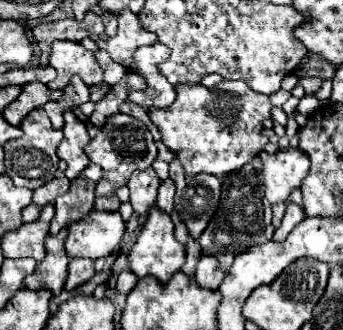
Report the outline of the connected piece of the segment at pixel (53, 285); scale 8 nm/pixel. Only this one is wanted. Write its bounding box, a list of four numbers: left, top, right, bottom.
[25,228,69,296]

